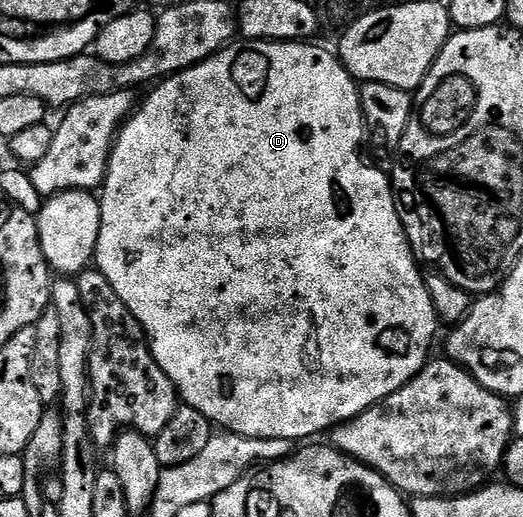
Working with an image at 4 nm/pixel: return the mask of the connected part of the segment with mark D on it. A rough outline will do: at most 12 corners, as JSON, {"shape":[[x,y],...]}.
{"shape":[[157,81],[98,271],[182,404],[306,442],[440,331],[359,81]]}

